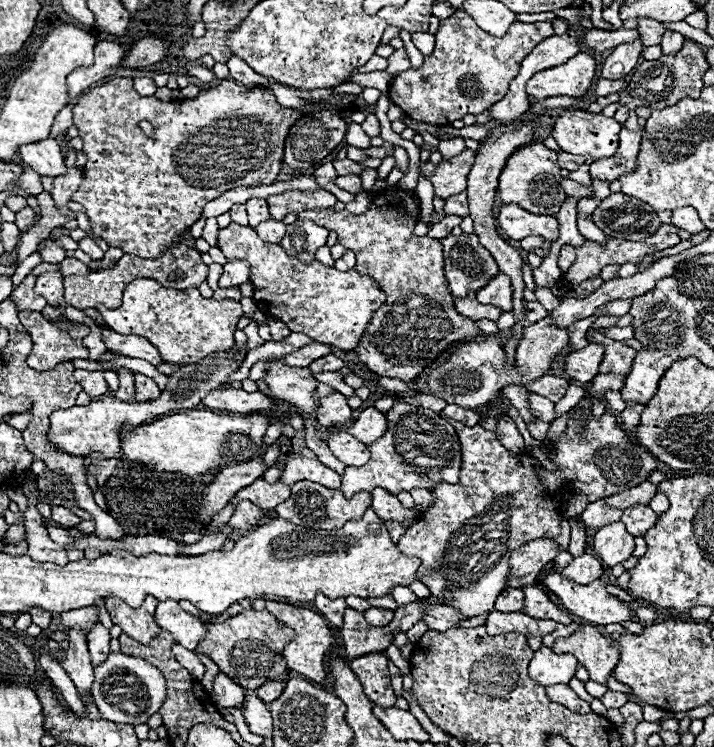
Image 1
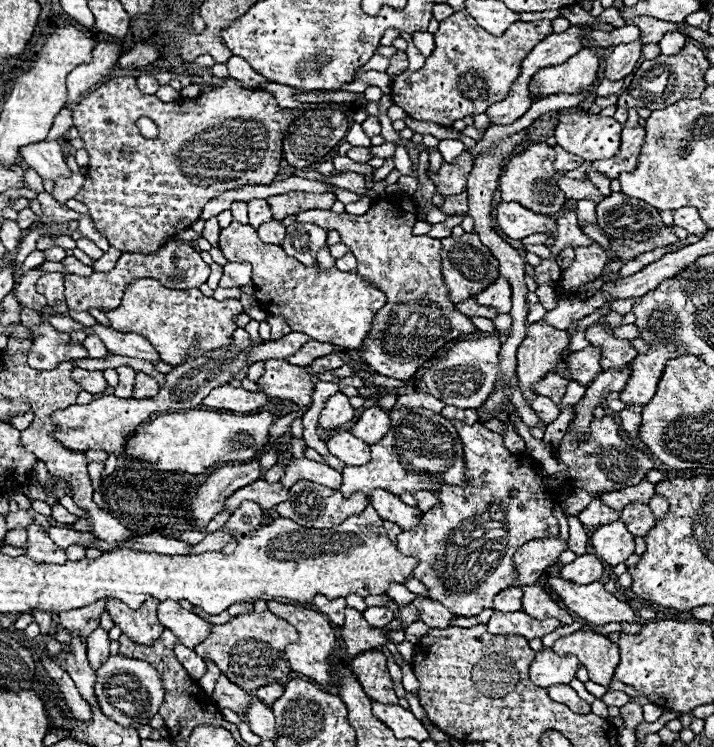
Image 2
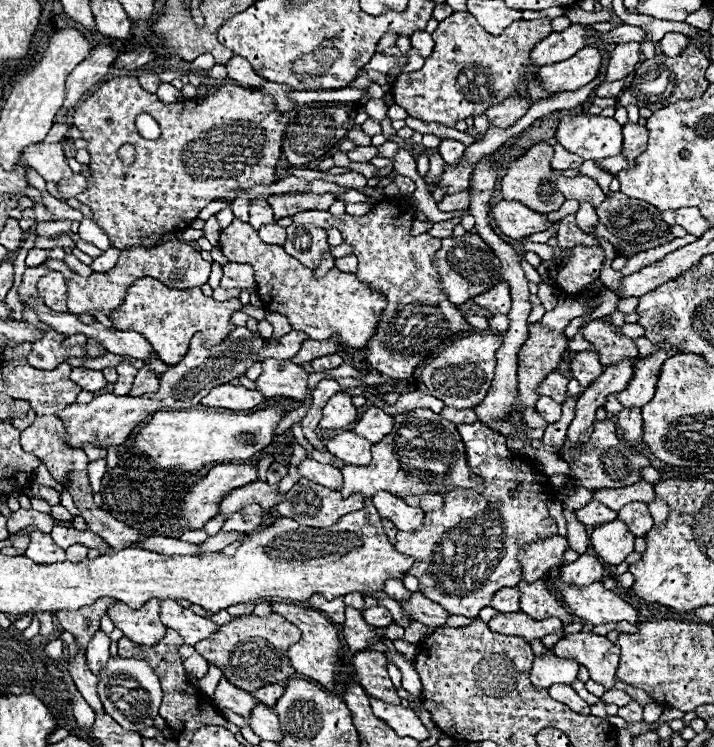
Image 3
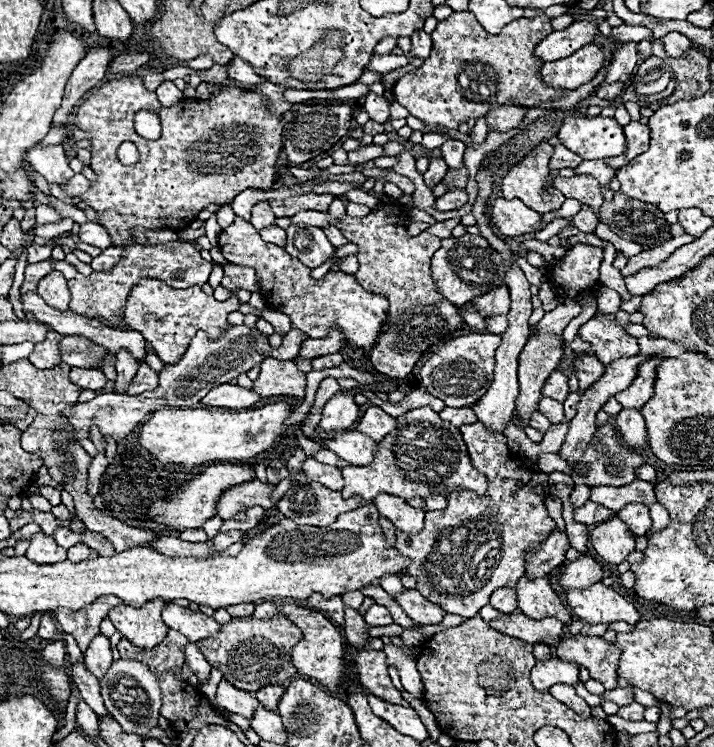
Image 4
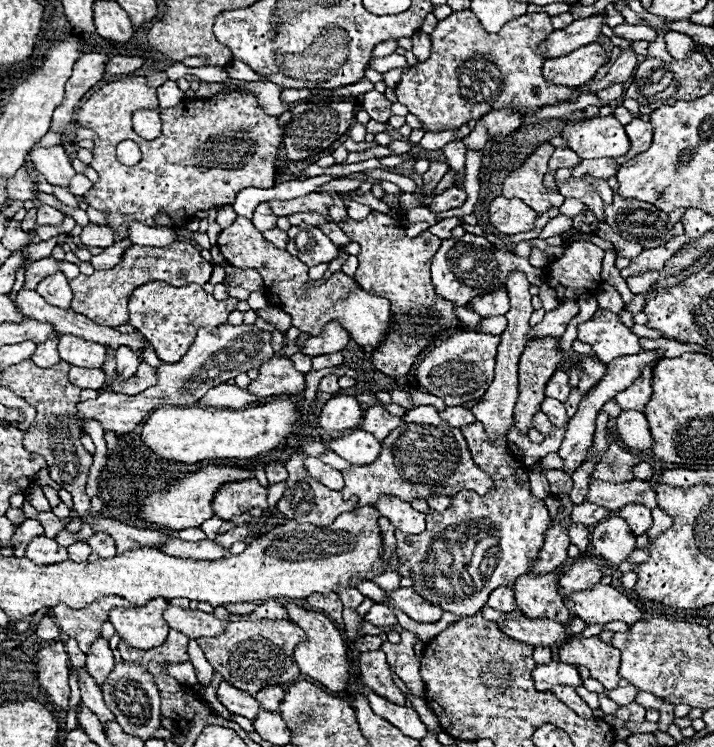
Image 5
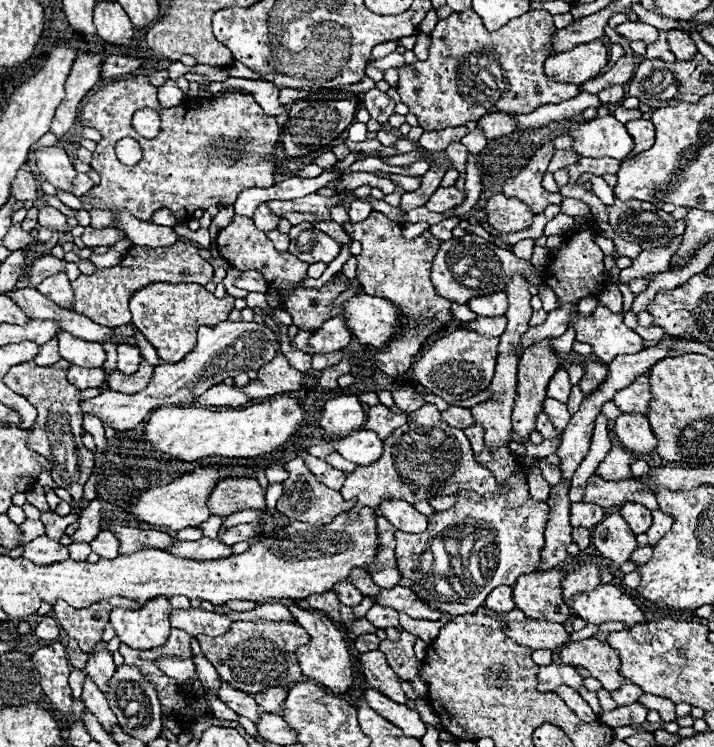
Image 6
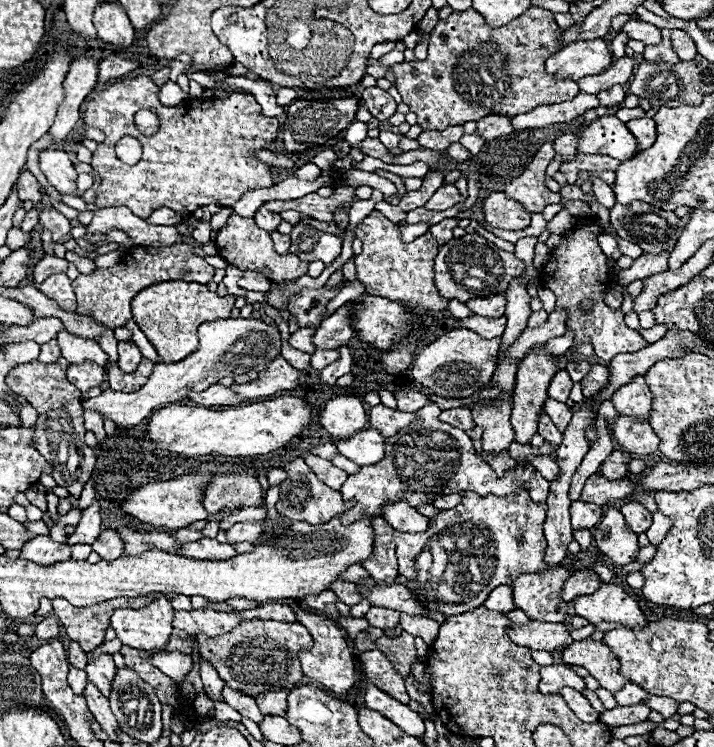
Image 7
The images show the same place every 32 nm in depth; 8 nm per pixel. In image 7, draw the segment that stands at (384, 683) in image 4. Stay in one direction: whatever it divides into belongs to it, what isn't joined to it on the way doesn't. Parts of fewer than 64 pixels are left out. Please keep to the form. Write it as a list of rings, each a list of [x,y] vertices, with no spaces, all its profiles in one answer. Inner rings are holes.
[[[380,650],[362,652],[360,660],[362,660],[362,666],[364,666],[364,672],[366,672],[368,680],[374,686],[388,692],[392,698],[400,700],[402,704],[410,702],[410,696],[408,696],[406,686],[404,686],[404,678],[396,672],[394,664]]]

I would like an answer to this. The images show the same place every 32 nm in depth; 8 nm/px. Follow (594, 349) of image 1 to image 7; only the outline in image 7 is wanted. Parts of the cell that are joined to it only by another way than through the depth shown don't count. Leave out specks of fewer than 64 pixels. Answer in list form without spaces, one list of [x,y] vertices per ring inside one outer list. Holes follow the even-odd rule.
[[[592,364],[590,372],[584,376],[582,380],[582,390],[584,390],[584,396],[586,398],[592,398],[592,396],[598,396],[606,386],[608,386],[608,380],[610,380],[610,372],[606,366],[600,366],[600,364]]]

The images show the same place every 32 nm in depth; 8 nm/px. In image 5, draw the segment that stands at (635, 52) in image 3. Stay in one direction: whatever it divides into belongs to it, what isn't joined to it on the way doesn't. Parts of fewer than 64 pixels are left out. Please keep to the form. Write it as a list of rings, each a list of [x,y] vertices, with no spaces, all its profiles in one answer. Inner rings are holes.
[[[632,48],[622,50],[620,58],[612,64],[610,72],[602,80],[598,80],[596,84],[590,84],[588,92],[598,92],[598,90],[608,88],[612,84],[624,84],[624,82],[628,82],[630,76],[632,76],[632,72],[634,72],[634,68],[636,68],[636,54],[632,52]]]

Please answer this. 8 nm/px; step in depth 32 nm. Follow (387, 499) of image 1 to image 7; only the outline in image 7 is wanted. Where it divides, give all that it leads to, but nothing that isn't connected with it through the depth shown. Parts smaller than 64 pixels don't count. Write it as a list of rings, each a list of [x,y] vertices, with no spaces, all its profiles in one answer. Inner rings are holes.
[[[396,502],[396,504],[386,504],[384,508],[384,520],[400,532],[424,532],[428,528],[430,518],[422,516],[416,508],[412,508],[408,502]]]

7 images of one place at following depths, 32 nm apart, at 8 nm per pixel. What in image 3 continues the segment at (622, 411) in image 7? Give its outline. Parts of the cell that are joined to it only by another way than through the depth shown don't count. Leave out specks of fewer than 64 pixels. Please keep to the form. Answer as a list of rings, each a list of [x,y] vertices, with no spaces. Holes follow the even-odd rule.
[[[664,350],[654,352],[650,356],[644,356],[642,360],[636,362],[634,378],[630,380],[628,388],[624,392],[618,392],[616,398],[624,408],[642,408],[648,400],[652,400],[660,368],[664,360],[670,358]]]

